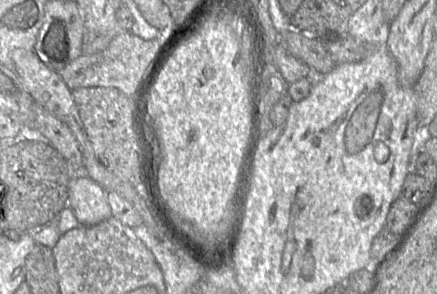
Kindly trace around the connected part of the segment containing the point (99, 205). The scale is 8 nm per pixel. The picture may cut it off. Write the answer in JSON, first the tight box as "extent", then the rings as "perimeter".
{"extent":[68,177,111,226],"perimeter":[[[90,177],[71,178],[69,182],[68,207],[79,222],[80,226],[92,226],[110,217],[111,209],[107,203],[106,190]]]}

